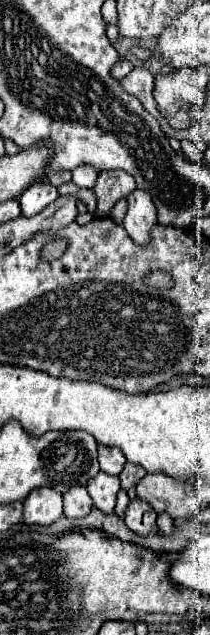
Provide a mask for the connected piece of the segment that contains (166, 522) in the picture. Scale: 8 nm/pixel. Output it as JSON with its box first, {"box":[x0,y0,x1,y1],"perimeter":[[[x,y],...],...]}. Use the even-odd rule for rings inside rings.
{"box":[157,512,175,536],"perimeter":[[[161,512],[161,514],[159,514],[159,518],[157,518],[157,526],[159,526],[159,532],[161,532],[161,534],[171,536],[171,534],[173,534],[173,530],[175,530],[175,520],[173,520],[169,514]]]}

